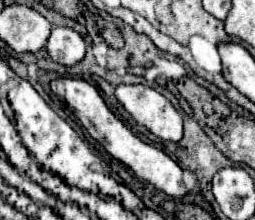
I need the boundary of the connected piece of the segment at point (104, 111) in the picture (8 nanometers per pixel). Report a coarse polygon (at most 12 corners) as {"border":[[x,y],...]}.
{"border":[[81,78],[51,92],[113,158],[165,194],[187,192],[181,166],[141,140]]}

